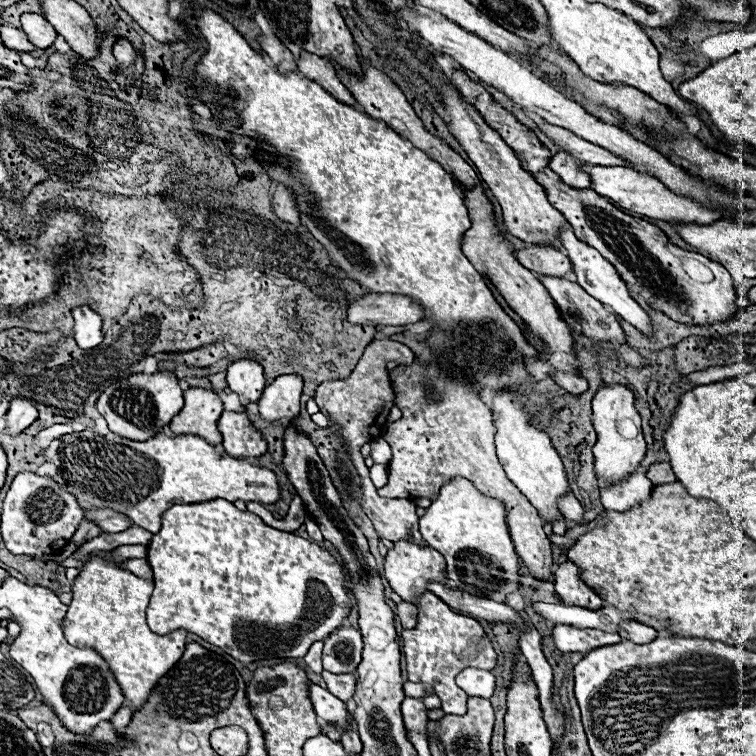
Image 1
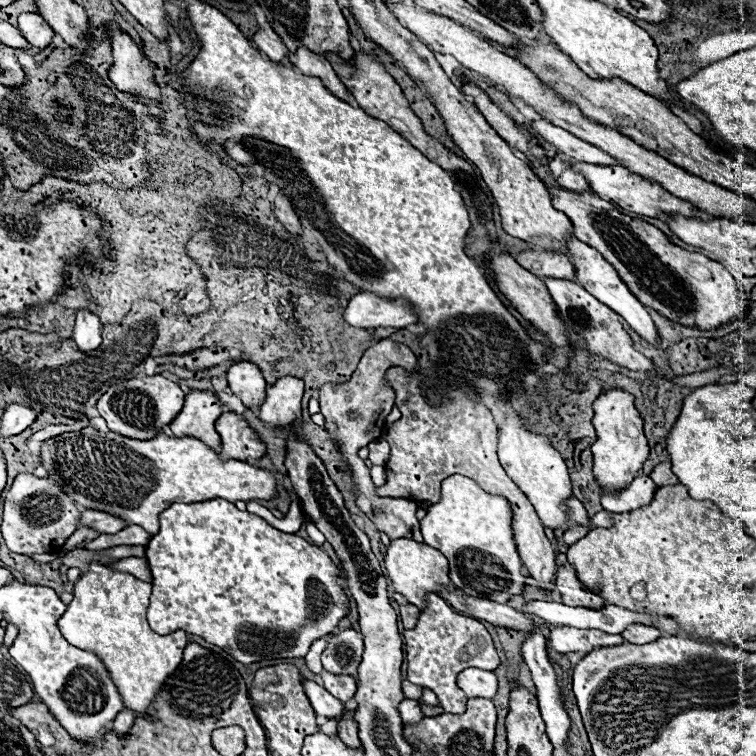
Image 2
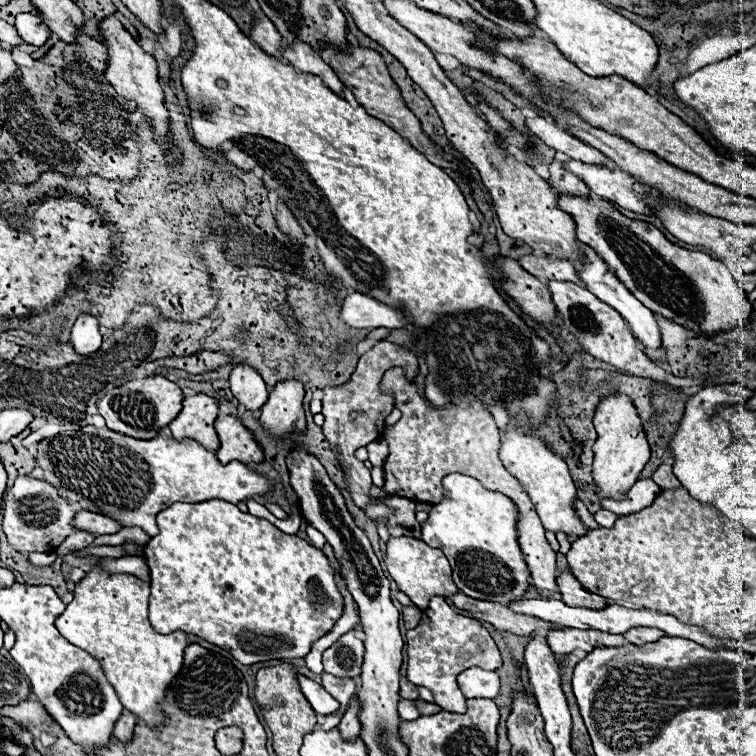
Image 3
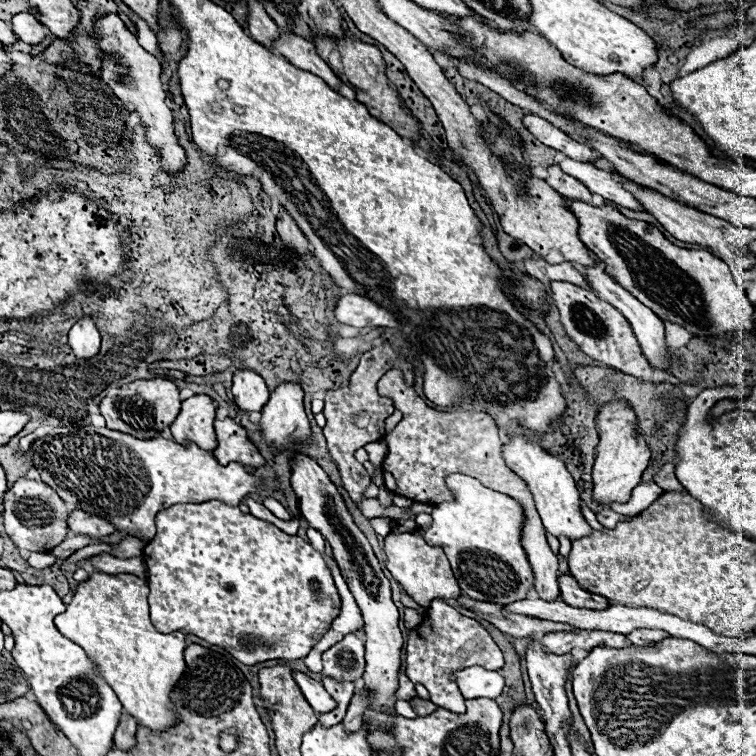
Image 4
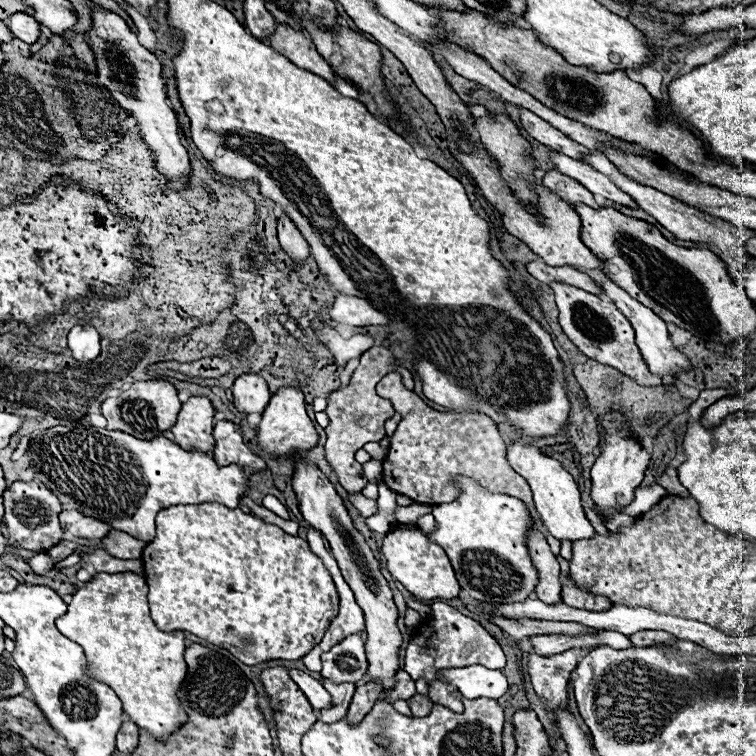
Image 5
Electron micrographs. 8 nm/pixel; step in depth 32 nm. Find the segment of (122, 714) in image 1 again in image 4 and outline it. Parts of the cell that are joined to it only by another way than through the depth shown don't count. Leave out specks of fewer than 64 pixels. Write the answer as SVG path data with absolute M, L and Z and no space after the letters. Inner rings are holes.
M124 712L122 720L120 720L120 726L118 726L118 730L116 730L116 736L114 736L116 748L120 748L120 750L130 750L130 748L136 744L136 728L138 728L136 720Z

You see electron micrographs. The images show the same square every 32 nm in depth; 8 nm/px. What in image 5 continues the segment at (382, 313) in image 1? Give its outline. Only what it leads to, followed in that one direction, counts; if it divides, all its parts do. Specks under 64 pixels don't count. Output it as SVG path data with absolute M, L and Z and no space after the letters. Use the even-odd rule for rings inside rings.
M336 296L328 306L328 314L334 322L346 326L384 326L388 324L388 316L378 312L366 300L358 300L354 296Z

